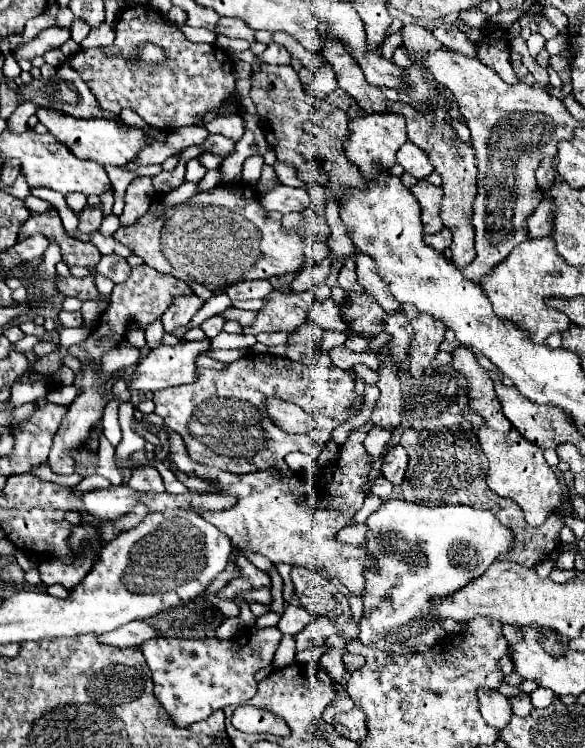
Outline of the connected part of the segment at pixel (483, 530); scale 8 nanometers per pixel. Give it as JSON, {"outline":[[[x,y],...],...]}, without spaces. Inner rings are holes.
{"outline":[[[389,500],[367,518],[367,526],[365,546],[375,554],[379,572],[367,574],[365,610],[357,640],[365,646],[375,646],[377,640],[393,638],[399,654],[427,654],[437,640],[443,640],[447,634],[431,610],[431,596],[451,594],[465,586],[465,582],[481,576],[515,542],[513,532],[491,510],[475,510],[471,506],[427,508]]]}

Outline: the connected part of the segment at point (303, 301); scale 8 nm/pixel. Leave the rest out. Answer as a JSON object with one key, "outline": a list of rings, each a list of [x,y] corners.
{"outline":[[[273,290],[267,296],[267,304],[257,312],[251,328],[243,328],[243,334],[259,332],[295,332],[309,320],[309,308],[313,304],[313,292],[293,294]]]}

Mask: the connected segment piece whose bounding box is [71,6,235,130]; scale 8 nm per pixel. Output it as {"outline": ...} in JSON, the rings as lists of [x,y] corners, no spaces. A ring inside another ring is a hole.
{"outline":[[[133,6],[125,8],[121,12],[121,18],[115,26],[115,42],[111,46],[101,46],[101,48],[89,48],[85,52],[79,52],[73,58],[73,68],[81,74],[85,84],[91,88],[91,92],[97,96],[99,106],[103,110],[111,110],[119,114],[123,108],[135,110],[149,126],[157,130],[175,130],[181,126],[195,126],[201,124],[207,112],[213,112],[219,108],[229,96],[233,96],[235,90],[235,76],[233,76],[233,64],[229,62],[229,54],[223,48],[217,48],[213,44],[195,44],[185,38],[185,34],[179,28],[167,26],[157,10],[151,6]],[[133,42],[157,42],[167,50],[169,62],[163,68],[135,68],[131,70],[127,66],[127,58],[133,52]]]}

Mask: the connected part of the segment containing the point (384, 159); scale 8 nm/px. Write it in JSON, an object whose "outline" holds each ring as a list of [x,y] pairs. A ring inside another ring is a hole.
{"outline":[[[365,114],[363,118],[349,120],[349,136],[345,140],[345,156],[349,162],[353,162],[361,178],[365,182],[371,182],[377,178],[379,172],[391,168],[395,164],[395,152],[407,142],[407,132],[405,132],[405,118],[401,114]]]}

